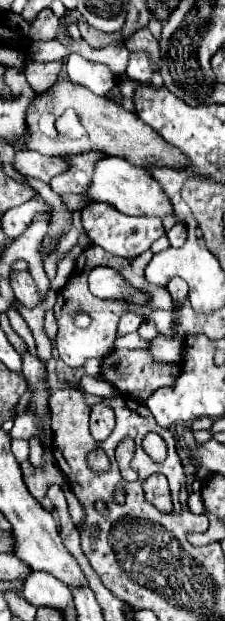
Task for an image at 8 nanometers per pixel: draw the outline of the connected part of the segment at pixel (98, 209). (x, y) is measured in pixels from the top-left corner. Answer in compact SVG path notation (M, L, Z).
M93 203L93 205L85 207L83 209L83 227L85 227L85 233L91 237L91 243L103 247L111 255L125 257L125 259L141 255L143 251L147 251L151 247L153 241L157 241L165 233L161 219L121 215L121 211L117 211L115 207L109 207L109 203Z

